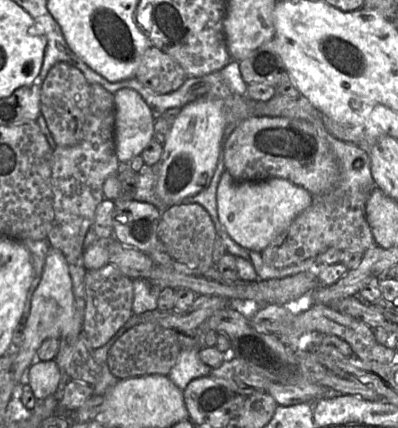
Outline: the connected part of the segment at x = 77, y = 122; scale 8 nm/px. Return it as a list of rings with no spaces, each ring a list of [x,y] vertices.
[[[67,62],[55,63],[41,86],[41,115],[58,146],[73,146],[84,137],[90,106],[90,83],[83,73]]]

